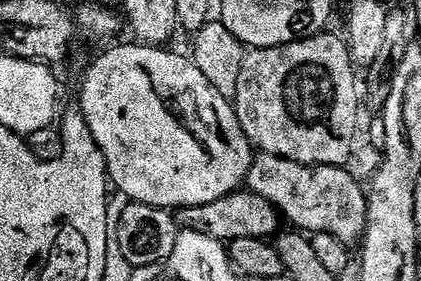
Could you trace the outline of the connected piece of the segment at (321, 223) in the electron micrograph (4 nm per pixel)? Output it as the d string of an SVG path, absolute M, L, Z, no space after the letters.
M260 152L252 157L246 188L254 194L261 195L266 202L270 202L285 221L288 219L292 223L289 225L293 229L303 230L308 234L325 232L334 238L338 238L344 244L356 246L363 241L364 231L368 225L368 193L365 185L363 183L360 185L355 178L357 179L344 166L335 164L299 164L269 152Z

